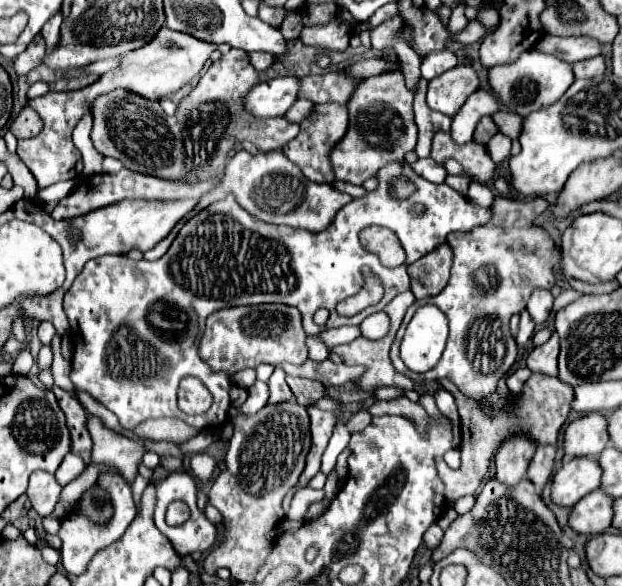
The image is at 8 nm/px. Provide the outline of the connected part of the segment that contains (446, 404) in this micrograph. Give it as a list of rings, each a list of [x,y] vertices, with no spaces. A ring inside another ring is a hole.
[[[439,390],[439,392],[435,394],[435,402],[437,402],[437,408],[439,408],[441,412],[445,412],[447,418],[453,420],[453,426],[451,426],[451,432],[453,432],[453,446],[459,448],[459,444],[461,444],[461,432],[459,432],[461,422],[459,422],[459,412],[457,412],[455,398],[453,398],[447,390]]]

